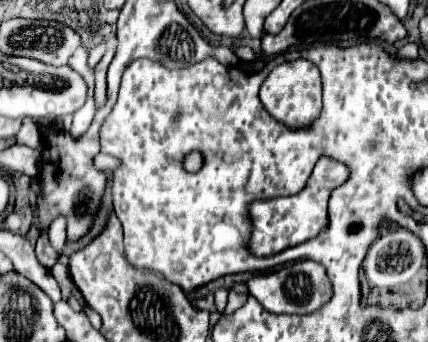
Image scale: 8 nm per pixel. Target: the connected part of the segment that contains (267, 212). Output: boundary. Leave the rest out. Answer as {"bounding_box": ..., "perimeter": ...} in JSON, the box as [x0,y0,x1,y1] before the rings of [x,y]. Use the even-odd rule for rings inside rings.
{"bounding_box":[249,156,349,256],"perimeter":[[[321,156],[303,192],[299,192],[297,196],[275,198],[267,202],[253,202],[249,210],[253,220],[253,236],[249,242],[249,250],[255,256],[271,256],[285,248],[291,248],[305,240],[315,238],[327,226],[327,200],[331,190],[341,186],[347,180],[349,180],[349,168],[343,162]]]}

